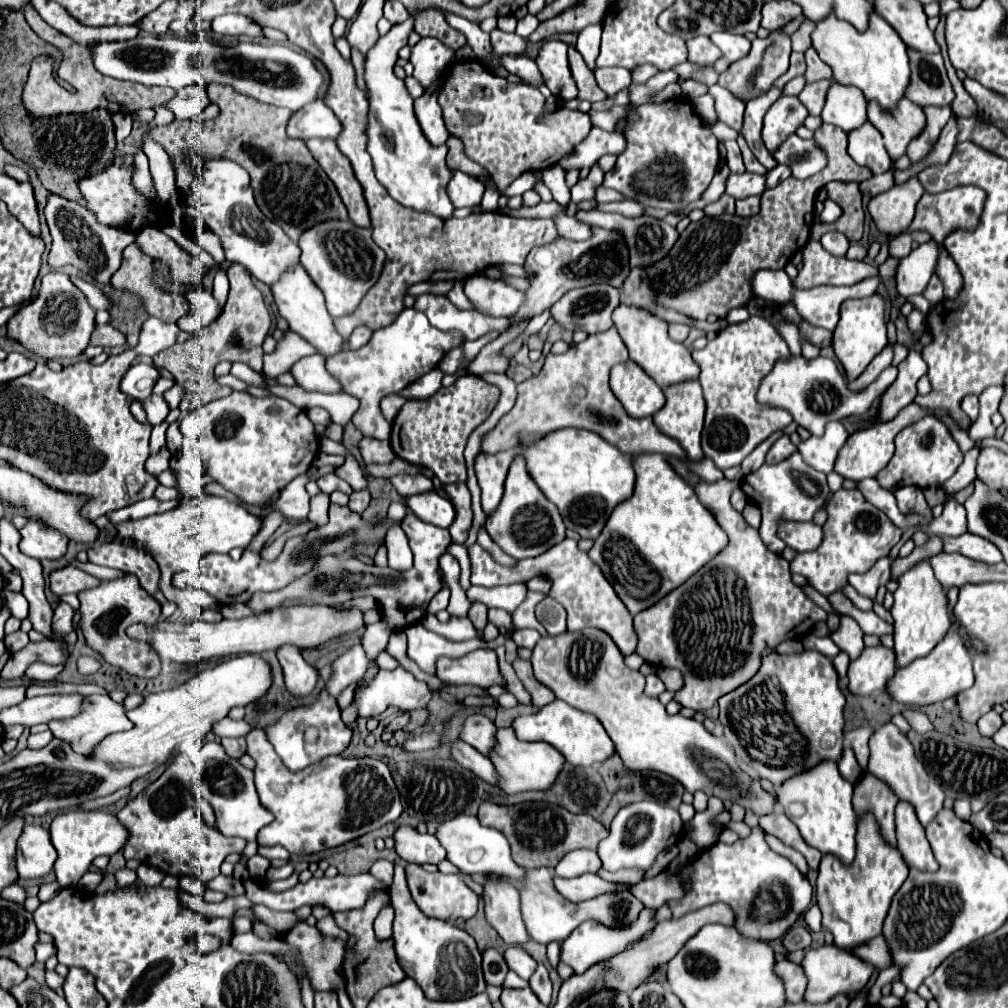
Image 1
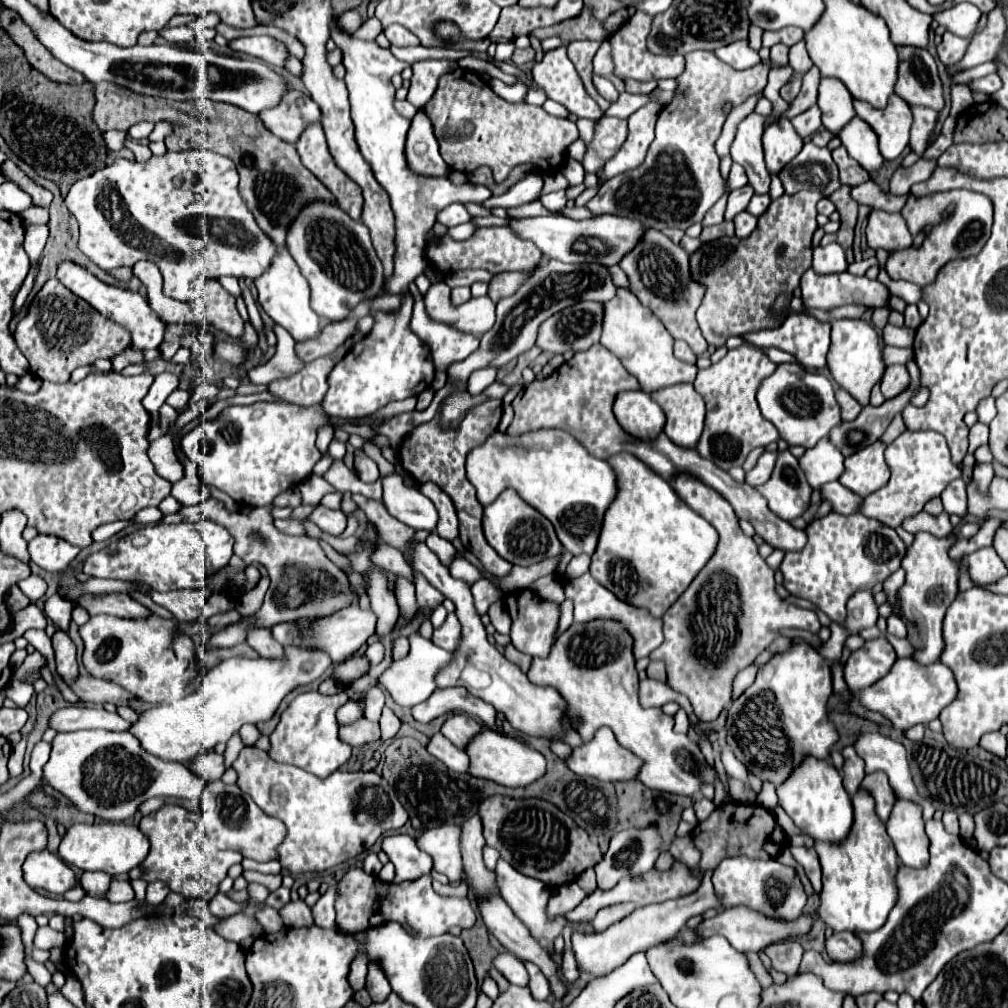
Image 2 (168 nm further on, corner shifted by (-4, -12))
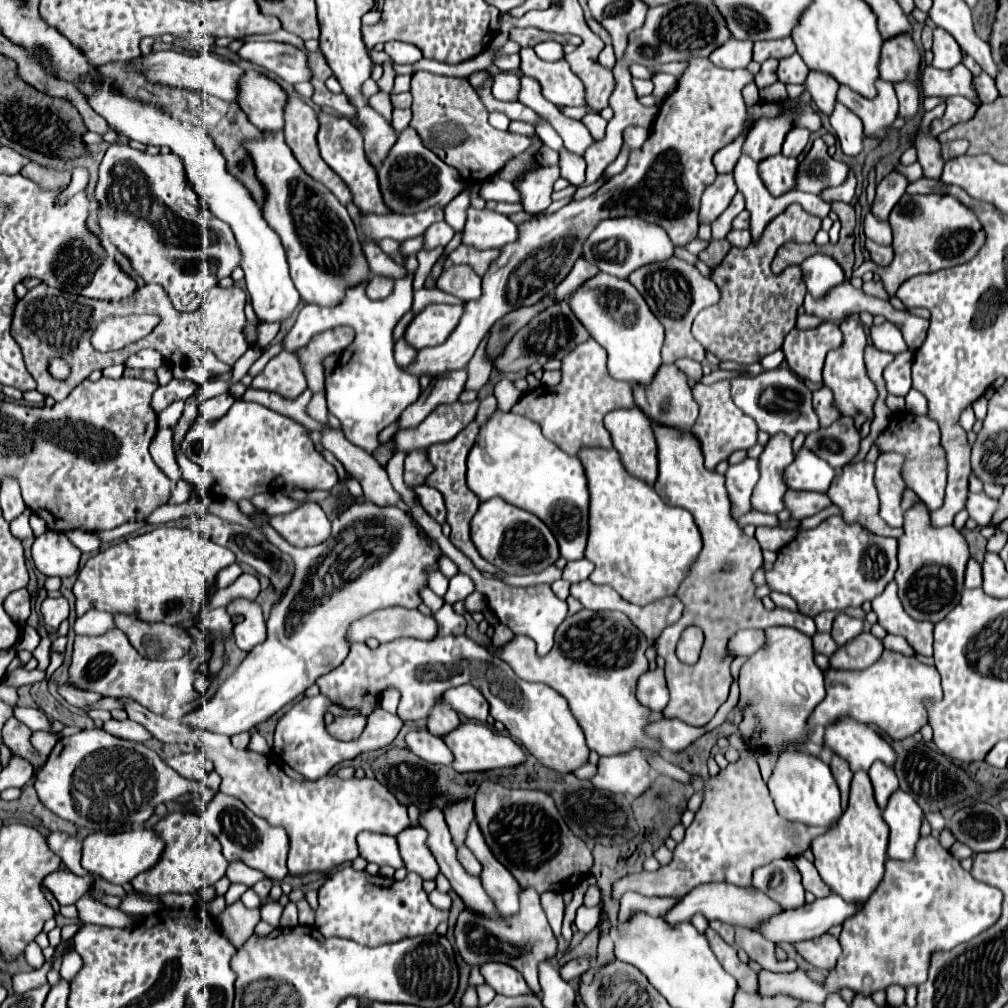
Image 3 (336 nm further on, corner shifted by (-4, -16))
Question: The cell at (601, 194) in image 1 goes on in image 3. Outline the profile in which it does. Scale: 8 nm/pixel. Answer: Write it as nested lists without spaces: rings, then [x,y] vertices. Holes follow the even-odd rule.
[[[567,148],[559,150],[559,172],[561,178],[567,178],[573,186],[581,184],[585,180],[585,160]]]

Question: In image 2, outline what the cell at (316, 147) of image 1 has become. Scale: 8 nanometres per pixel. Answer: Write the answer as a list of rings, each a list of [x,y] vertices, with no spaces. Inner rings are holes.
[[[311,124],[299,142],[295,144],[303,164],[331,190],[331,194],[337,198],[339,208],[347,212],[353,220],[361,220],[361,206],[363,196],[361,188],[333,162],[333,156],[329,154],[329,146],[323,134],[321,124]]]

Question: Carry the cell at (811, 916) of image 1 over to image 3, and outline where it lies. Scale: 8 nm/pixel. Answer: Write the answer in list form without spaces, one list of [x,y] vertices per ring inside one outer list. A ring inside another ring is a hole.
[[[921,838],[911,860],[887,860],[879,888],[869,896],[859,914],[843,923],[839,937],[841,958],[823,986],[809,980],[801,970],[791,974],[761,970],[757,974],[757,992],[759,996],[783,994],[799,1000],[825,1002],[827,994],[835,994],[843,986],[865,996],[875,990],[885,990],[889,984],[919,986],[927,980],[931,954],[951,950],[991,928],[1001,914],[1001,902],[1003,894],[963,870],[959,860],[943,850],[937,838]]]

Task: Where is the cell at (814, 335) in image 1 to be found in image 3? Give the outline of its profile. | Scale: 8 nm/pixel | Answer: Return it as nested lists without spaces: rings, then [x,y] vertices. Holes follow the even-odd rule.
[[[825,322],[813,330],[797,330],[793,328],[785,342],[783,352],[785,360],[799,378],[821,384],[821,368],[825,354],[829,350],[837,350],[843,344],[843,336],[835,322]]]

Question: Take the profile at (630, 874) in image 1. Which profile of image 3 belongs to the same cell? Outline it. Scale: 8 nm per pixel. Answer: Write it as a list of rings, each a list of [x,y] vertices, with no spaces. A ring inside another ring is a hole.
[[[533,888],[519,890],[519,912],[513,916],[503,916],[501,920],[491,920],[489,916],[477,914],[473,910],[463,910],[455,922],[455,946],[461,958],[469,966],[481,966],[485,962],[503,962],[517,968],[529,988],[539,994],[537,968],[541,962],[551,960],[557,954],[557,938],[551,932],[547,916],[539,904],[539,894]]]

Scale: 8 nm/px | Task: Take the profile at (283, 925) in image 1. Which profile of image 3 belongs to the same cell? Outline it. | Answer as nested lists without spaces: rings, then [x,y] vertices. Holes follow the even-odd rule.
[[[239,900],[231,906],[227,906],[219,916],[219,926],[223,930],[223,934],[235,944],[236,948],[240,948],[243,942],[247,940],[247,936],[253,934],[255,924],[259,922],[259,910],[247,910]]]

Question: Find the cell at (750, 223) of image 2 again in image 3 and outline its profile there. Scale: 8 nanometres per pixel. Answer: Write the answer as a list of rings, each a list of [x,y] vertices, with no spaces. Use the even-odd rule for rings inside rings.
[[[731,230],[727,234],[727,240],[731,240],[731,244],[737,248],[747,248],[751,244],[751,236],[747,230]]]

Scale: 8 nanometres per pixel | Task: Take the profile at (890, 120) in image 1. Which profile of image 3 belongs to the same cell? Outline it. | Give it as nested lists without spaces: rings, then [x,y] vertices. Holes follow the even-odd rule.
[[[879,78],[875,82],[875,88],[877,88],[875,98],[863,98],[857,92],[853,92],[851,88],[845,88],[843,84],[839,86],[839,92],[837,92],[837,100],[861,118],[863,130],[871,138],[879,136],[883,132],[883,128],[887,124],[891,124],[899,114],[893,84]]]

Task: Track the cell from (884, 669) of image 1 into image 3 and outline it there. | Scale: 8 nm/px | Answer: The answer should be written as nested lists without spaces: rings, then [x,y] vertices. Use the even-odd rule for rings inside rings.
[[[863,632],[845,646],[839,646],[829,658],[829,664],[839,670],[863,670],[871,666],[883,652],[883,642],[871,632]]]

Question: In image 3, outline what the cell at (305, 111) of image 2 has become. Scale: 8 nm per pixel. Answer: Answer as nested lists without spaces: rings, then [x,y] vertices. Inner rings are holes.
[[[245,70],[243,78],[239,78],[239,98],[237,104],[241,110],[249,116],[249,120],[259,128],[259,130],[283,130],[283,104],[287,100],[287,94],[283,88],[267,78],[265,74],[257,70]]]

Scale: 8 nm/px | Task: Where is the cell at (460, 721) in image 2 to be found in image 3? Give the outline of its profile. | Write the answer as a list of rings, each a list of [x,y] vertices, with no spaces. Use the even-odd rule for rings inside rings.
[[[439,698],[427,716],[427,730],[433,732],[435,736],[441,736],[451,732],[457,726],[459,726],[457,712],[443,698]]]

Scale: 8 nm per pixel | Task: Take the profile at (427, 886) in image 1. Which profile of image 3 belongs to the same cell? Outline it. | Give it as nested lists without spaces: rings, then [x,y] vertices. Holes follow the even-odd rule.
[[[345,866],[333,872],[317,890],[319,908],[315,910],[315,928],[325,938],[345,938],[363,946],[379,946],[403,938],[433,934],[437,924],[447,920],[449,912],[431,906],[421,884],[423,880],[421,876],[415,876],[415,872],[409,872],[403,882],[397,882]]]

